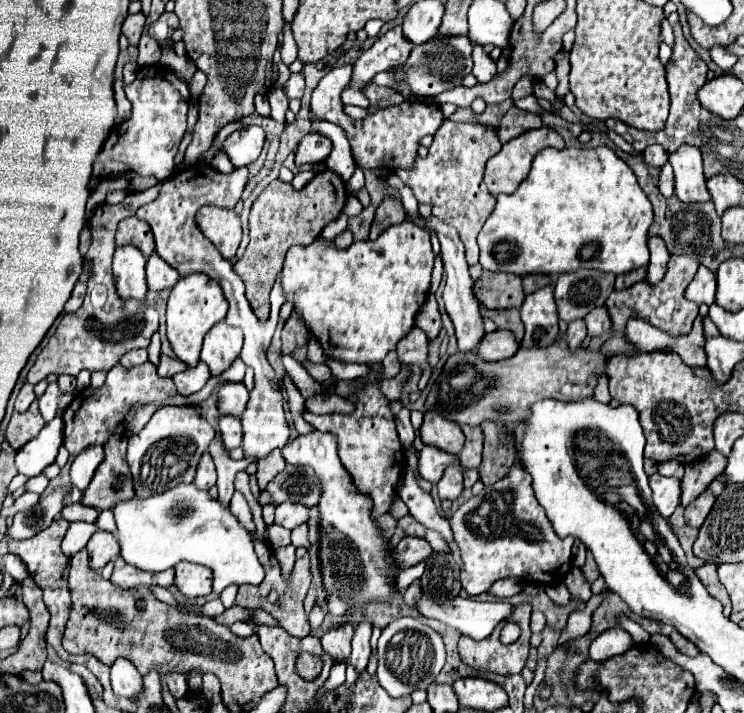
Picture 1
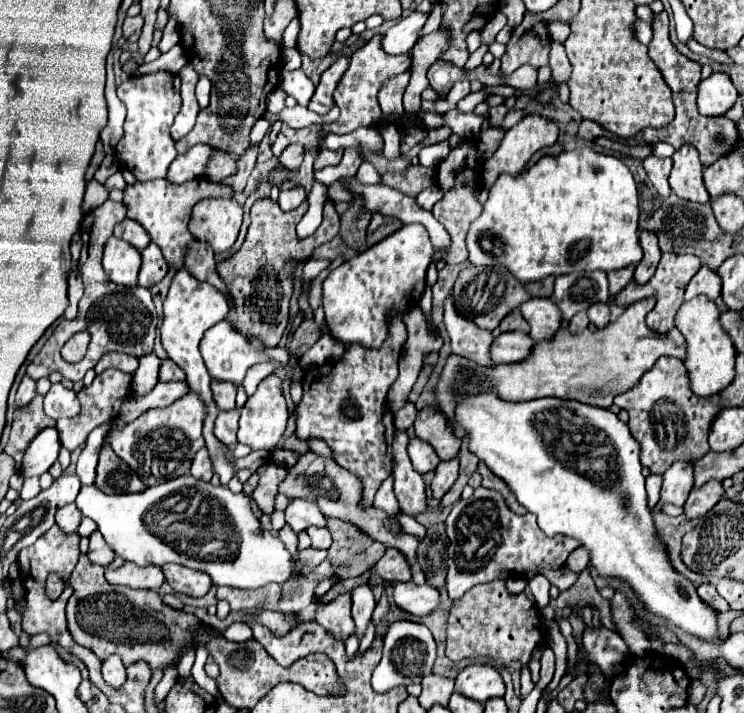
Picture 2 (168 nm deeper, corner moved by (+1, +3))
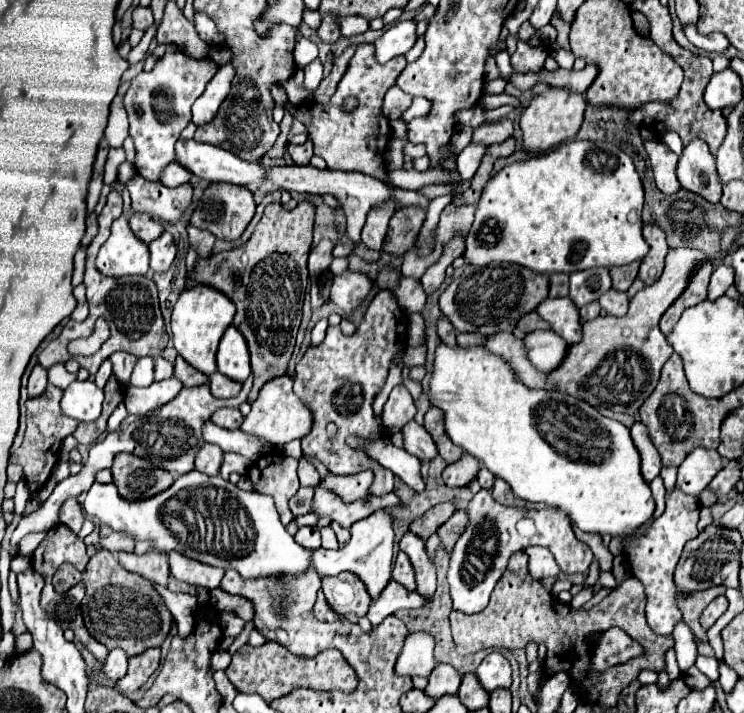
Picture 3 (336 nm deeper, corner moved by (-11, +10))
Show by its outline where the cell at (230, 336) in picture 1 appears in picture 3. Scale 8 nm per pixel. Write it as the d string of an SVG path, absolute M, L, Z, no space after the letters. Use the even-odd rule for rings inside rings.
M228 326L228 330L224 332L218 346L216 362L218 362L218 372L226 374L236 382L244 382L250 376L252 366L250 366L248 342L236 326Z

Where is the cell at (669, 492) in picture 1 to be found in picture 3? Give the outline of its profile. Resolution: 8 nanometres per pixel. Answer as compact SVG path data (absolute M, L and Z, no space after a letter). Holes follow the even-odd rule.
M696 448L688 458L678 466L676 486L690 496L700 496L702 490L710 484L716 472L724 466L722 456L716 450Z

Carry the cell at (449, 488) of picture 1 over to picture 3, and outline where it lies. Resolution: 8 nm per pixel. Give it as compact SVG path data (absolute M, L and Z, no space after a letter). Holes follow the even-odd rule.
M468 452L462 454L462 458L454 464L448 464L442 472L442 480L446 486L450 488L460 488L460 486L466 486L478 472L478 466L480 462L476 458L472 458Z

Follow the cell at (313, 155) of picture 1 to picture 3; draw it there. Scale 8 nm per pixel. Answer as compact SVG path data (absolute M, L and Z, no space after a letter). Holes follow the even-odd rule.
M308 140L308 142L304 142L304 144L300 144L300 146L296 146L296 144L288 144L288 152L290 152L290 156L292 156L292 160L294 160L294 164L310 164L310 158L312 158L312 140Z

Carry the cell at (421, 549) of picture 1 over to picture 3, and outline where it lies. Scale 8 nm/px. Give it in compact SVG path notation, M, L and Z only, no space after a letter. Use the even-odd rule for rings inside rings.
M398 552L396 562L394 562L394 570L392 570L392 578L396 582L400 582L402 586L408 586L408 590L416 588L416 580L414 580L414 568L410 564L410 558L404 552Z

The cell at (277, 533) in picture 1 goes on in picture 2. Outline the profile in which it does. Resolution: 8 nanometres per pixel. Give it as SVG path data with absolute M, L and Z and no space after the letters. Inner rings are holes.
M284 525L284 529L278 533L278 537L280 537L280 541L286 545L286 549L290 551L290 553L298 553L298 535L288 527L288 525Z

